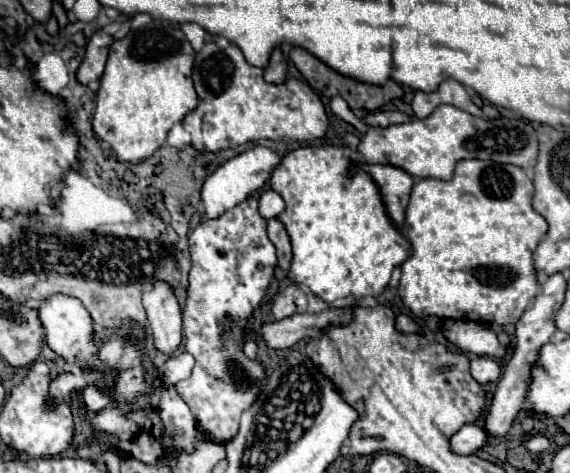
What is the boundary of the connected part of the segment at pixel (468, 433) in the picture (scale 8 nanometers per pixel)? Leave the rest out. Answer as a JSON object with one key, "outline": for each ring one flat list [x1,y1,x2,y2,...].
{"outline":[[465,424,449,439,453,453,471,455,475,449,481,449,487,441,487,433,474,424]]}

